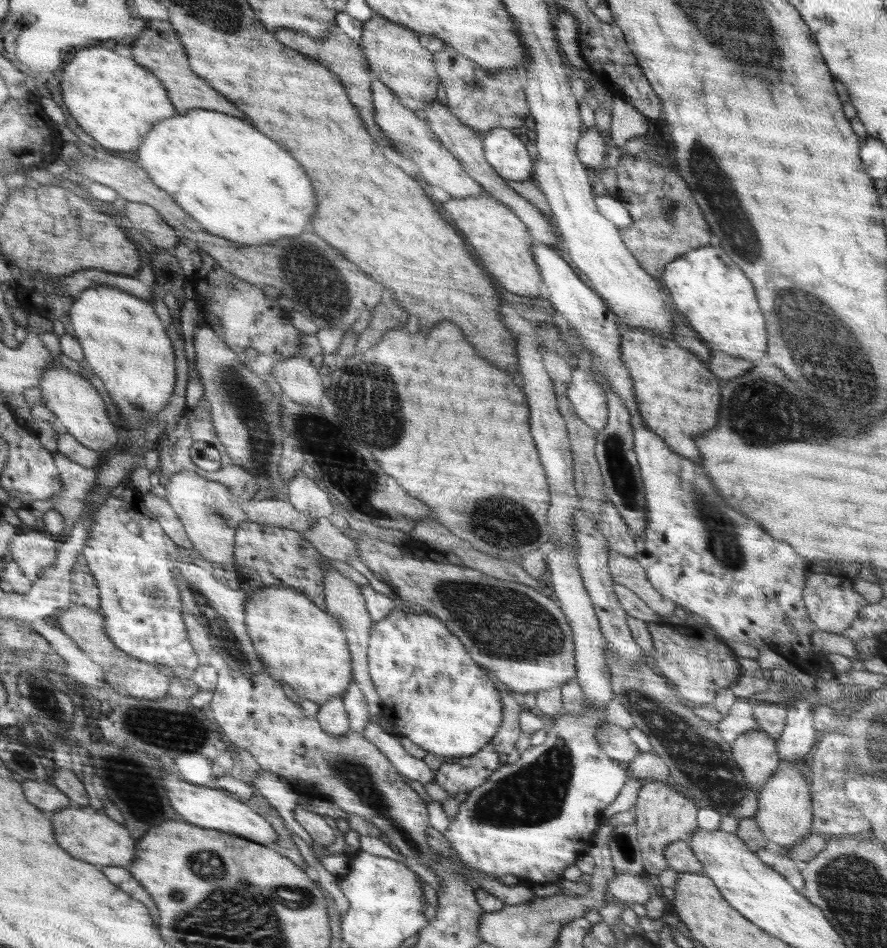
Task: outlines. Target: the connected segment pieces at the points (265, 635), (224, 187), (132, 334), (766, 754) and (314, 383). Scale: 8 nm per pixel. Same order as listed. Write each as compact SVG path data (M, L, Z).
M261 585L258 589L248 590L247 596L248 602L244 606L246 632L267 674L277 681L286 682L299 697L312 700L318 705L334 697L341 698L348 685L354 681L354 674L351 652L339 622L325 610L314 605L304 593L291 587Z
M194 110L158 122L145 137L146 144L134 151L138 155L137 164L147 172L154 185L168 193L210 234L244 246L268 244L280 240L280 236L302 234L314 214L316 200L302 166L248 122L222 112Z
M92 285L74 298L69 320L72 323L72 335L81 341L83 347L83 363L102 380L104 388L121 412L121 424L127 428L152 424L173 393L176 367L172 342L151 303L119 288Z
M749 730L731 742L733 759L741 768L747 784L759 789L777 771L781 758L777 753L777 739L762 730Z
M298 356L278 361L271 368L271 373L290 400L304 405L321 406L320 398L326 394L324 382L321 382L320 374L311 359Z

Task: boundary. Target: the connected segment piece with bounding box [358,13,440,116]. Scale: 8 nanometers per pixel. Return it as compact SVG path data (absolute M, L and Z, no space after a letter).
M377 14L363 21L363 33L358 44L362 57L368 61L370 71L400 99L405 108L421 114L437 99L440 83L434 67L433 54L420 45L419 34Z

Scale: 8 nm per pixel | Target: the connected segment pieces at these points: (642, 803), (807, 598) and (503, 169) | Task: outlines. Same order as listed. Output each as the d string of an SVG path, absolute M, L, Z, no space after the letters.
M648 780L639 790L635 802L635 824L637 825L638 840L643 858L644 873L656 877L662 870L669 868L663 856L665 846L674 841L682 841L695 831L697 826L696 803L671 783Z
M811 572L806 577L803 600L816 630L840 635L851 626L853 620L856 620L860 610L869 604L862 596L858 595L858 592L854 591L852 581L846 576L812 574Z
M498 127L492 129L483 135L483 149L485 159L494 168L496 174L506 181L526 181L533 178L533 170L535 169L534 160L528 155L526 145L514 135L510 129Z

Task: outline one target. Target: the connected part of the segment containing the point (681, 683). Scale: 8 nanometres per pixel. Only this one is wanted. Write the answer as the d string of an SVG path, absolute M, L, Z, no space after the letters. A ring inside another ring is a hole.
M665 622L646 623L651 634L656 666L676 692L694 704L710 704L721 688L729 688L740 676L737 657L717 634L688 623L685 626Z

